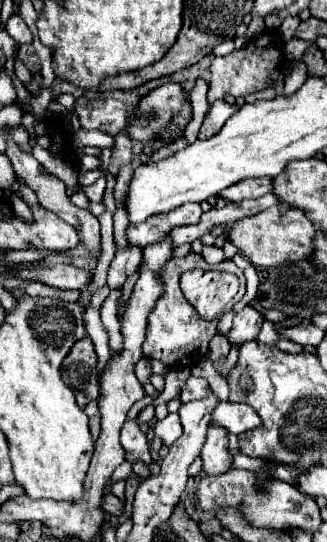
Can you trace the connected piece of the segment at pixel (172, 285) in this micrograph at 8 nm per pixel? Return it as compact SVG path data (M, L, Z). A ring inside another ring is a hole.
M190 251L188 255L184 257L174 257L170 263L166 263L166 269L164 269L164 295L158 299L154 311L150 313L148 317L148 329L146 329L146 341L144 341L144 355L148 359L158 359L162 361L166 367L176 367L176 369L190 369L192 365L196 365L198 361L202 361L206 355L208 355L208 343L214 335L218 335L218 319L214 321L204 321L196 309L186 301L182 289L180 289L180 275L188 269L218 269L218 271L232 271L240 277L240 283L242 283L242 289L238 291L238 297L240 299L244 293L246 293L246 279L244 279L244 273L234 265L234 261L222 261L218 265L210 265L204 261L204 257L200 253L194 253Z

